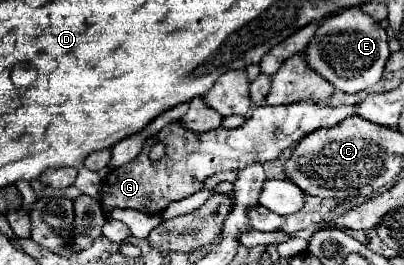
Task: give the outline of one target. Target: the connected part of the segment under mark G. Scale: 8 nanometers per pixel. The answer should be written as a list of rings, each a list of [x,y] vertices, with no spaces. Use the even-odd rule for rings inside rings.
[[[298,101],[278,107],[260,105],[252,111],[252,117],[238,129],[218,127],[208,133],[192,133],[180,123],[170,123],[156,137],[146,139],[142,153],[134,161],[112,169],[106,175],[100,187],[102,211],[106,215],[112,209],[136,209],[150,215],[162,213],[172,201],[186,199],[200,191],[206,177],[226,169],[240,169],[248,165],[248,161],[274,161],[284,149],[292,147],[304,135],[320,127],[332,127],[348,115],[354,115],[352,107],[320,107],[314,101]],[[156,139],[166,145],[166,155],[160,161],[150,161],[148,151]]]

